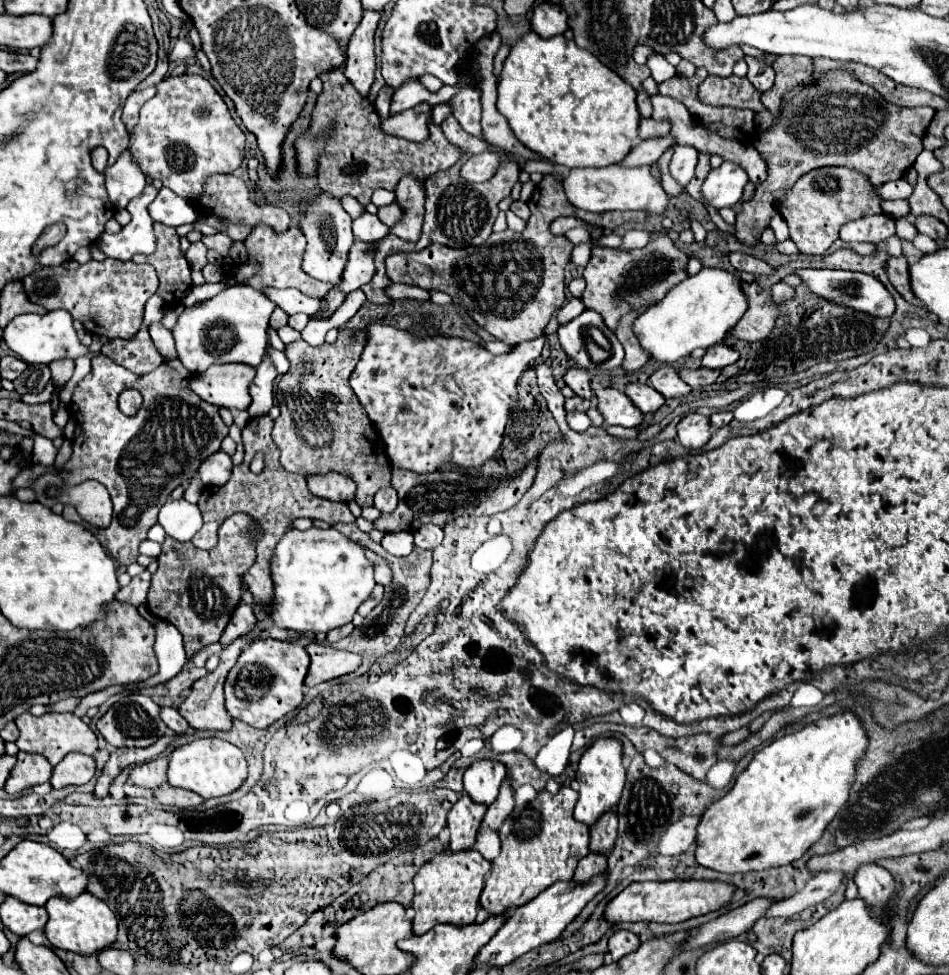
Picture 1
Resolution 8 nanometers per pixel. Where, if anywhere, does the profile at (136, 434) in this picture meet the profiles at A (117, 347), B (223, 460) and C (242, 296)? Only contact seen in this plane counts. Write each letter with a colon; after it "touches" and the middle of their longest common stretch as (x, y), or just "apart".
A: touches (125, 368)
B: touches (205, 459)
C: touches (184, 366)

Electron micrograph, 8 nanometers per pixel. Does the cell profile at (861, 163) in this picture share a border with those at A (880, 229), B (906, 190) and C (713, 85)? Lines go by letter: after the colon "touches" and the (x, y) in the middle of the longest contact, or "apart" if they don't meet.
A: apart
B: touches (889, 181)
C: touches (765, 131)

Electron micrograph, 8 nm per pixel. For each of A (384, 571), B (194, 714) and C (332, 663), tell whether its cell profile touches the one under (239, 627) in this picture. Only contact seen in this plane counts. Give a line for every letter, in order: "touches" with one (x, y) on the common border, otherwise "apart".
A: apart
B: touches (237, 639)
C: apart

